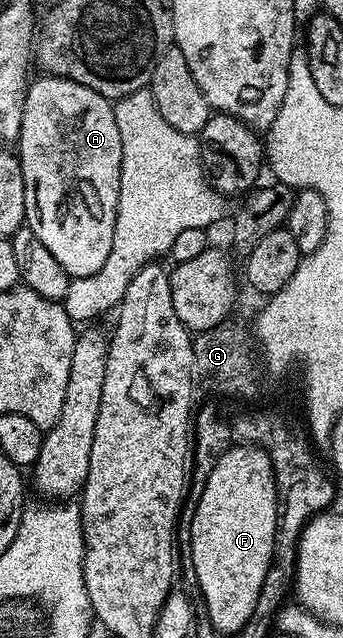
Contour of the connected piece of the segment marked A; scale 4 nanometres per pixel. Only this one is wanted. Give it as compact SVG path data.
M40 76L28 83L25 92L25 103L23 104L23 116L21 117L21 136L19 139L19 157L21 159L21 171L25 181L25 222L28 229L43 240L43 245L47 247L47 252L63 264L63 268L69 273L70 279L86 278L103 264L107 264L107 255L111 253L111 240L115 240L115 216L117 215L117 205L119 204L119 188L121 187L121 165L123 164L123 140L119 136L119 124L115 124L115 112L113 102L104 98L99 92L91 88L83 88L83 84L75 84L75 80L66 78L54 78L52 76Z

